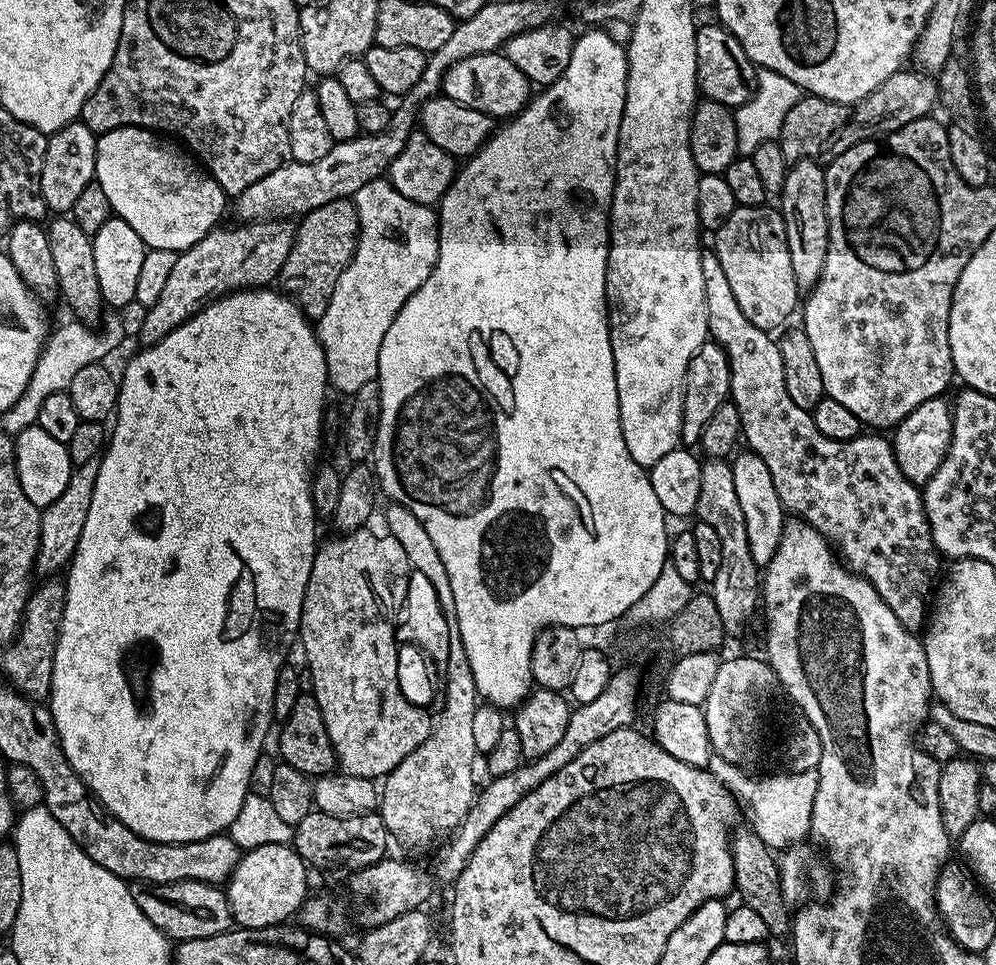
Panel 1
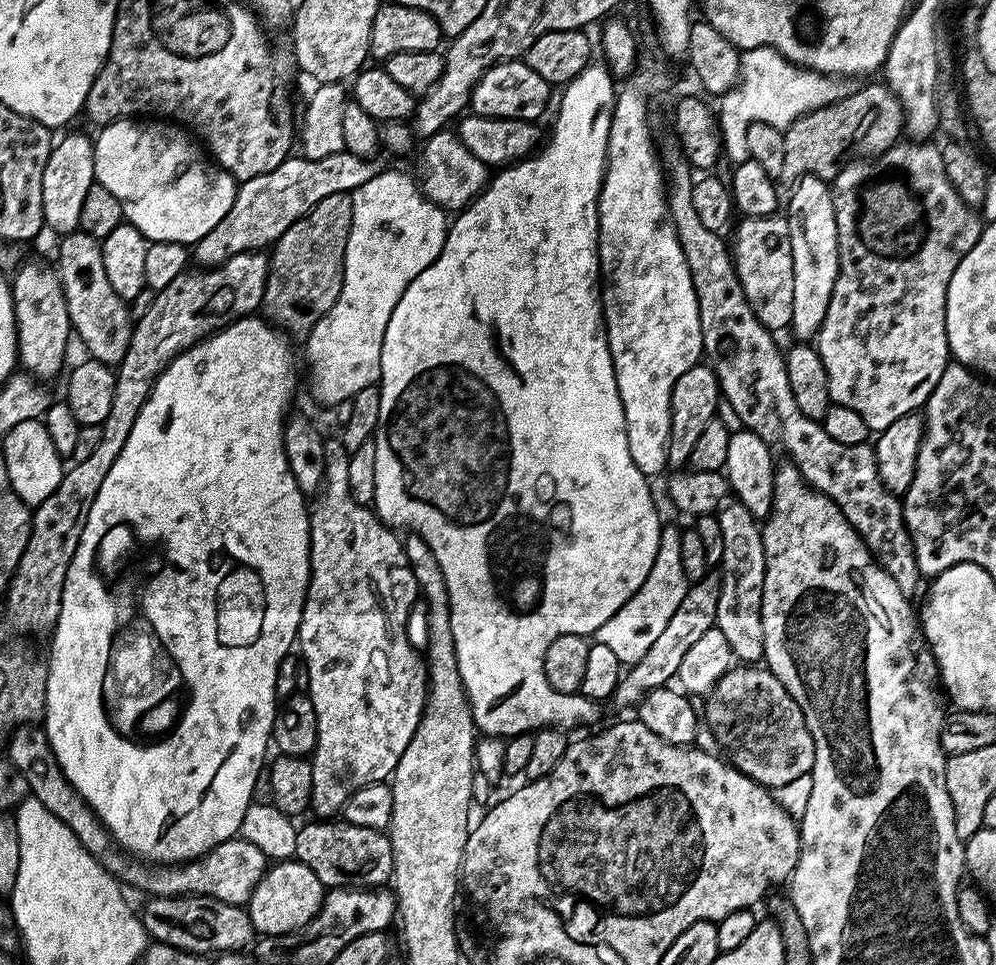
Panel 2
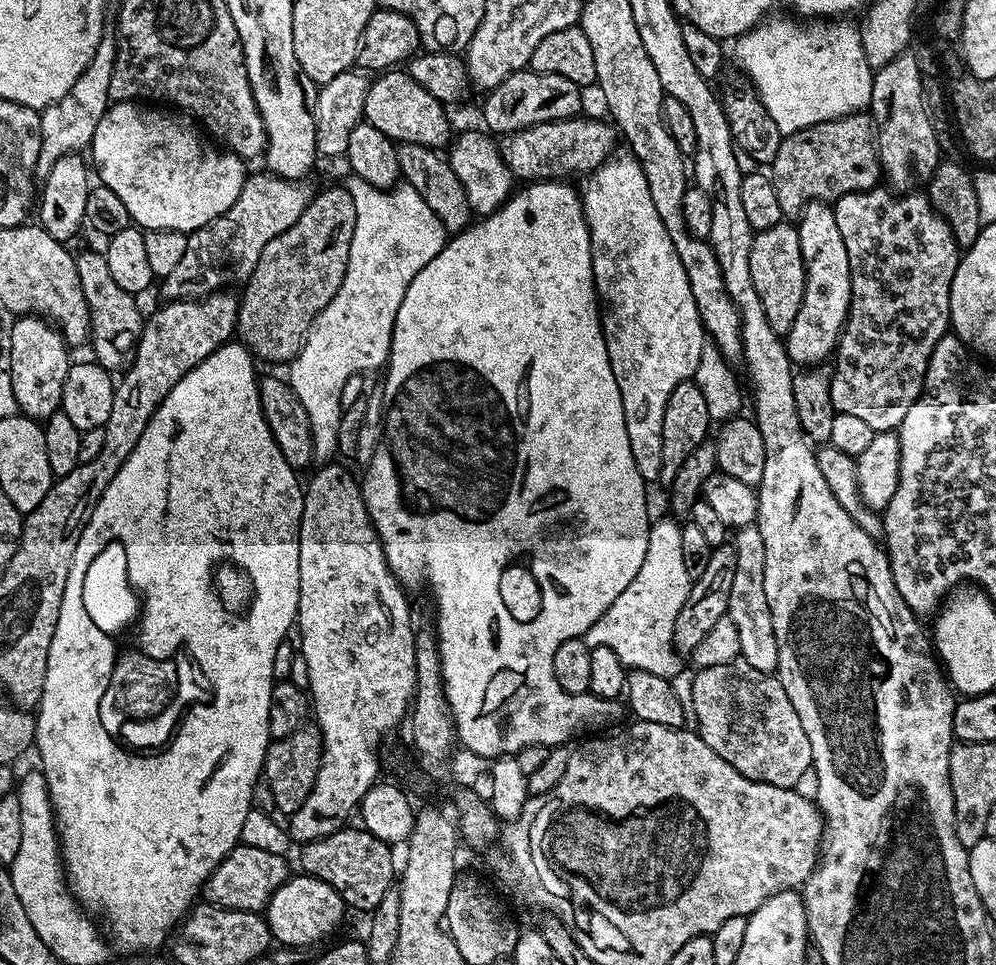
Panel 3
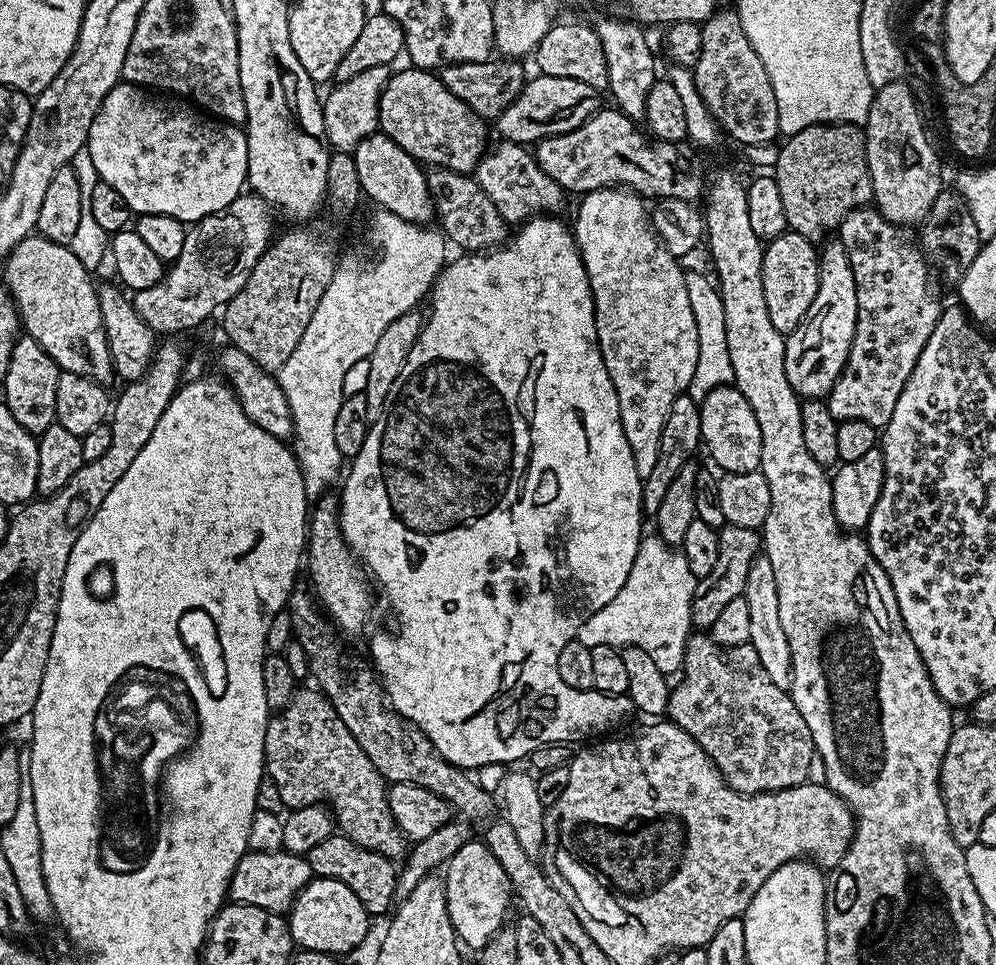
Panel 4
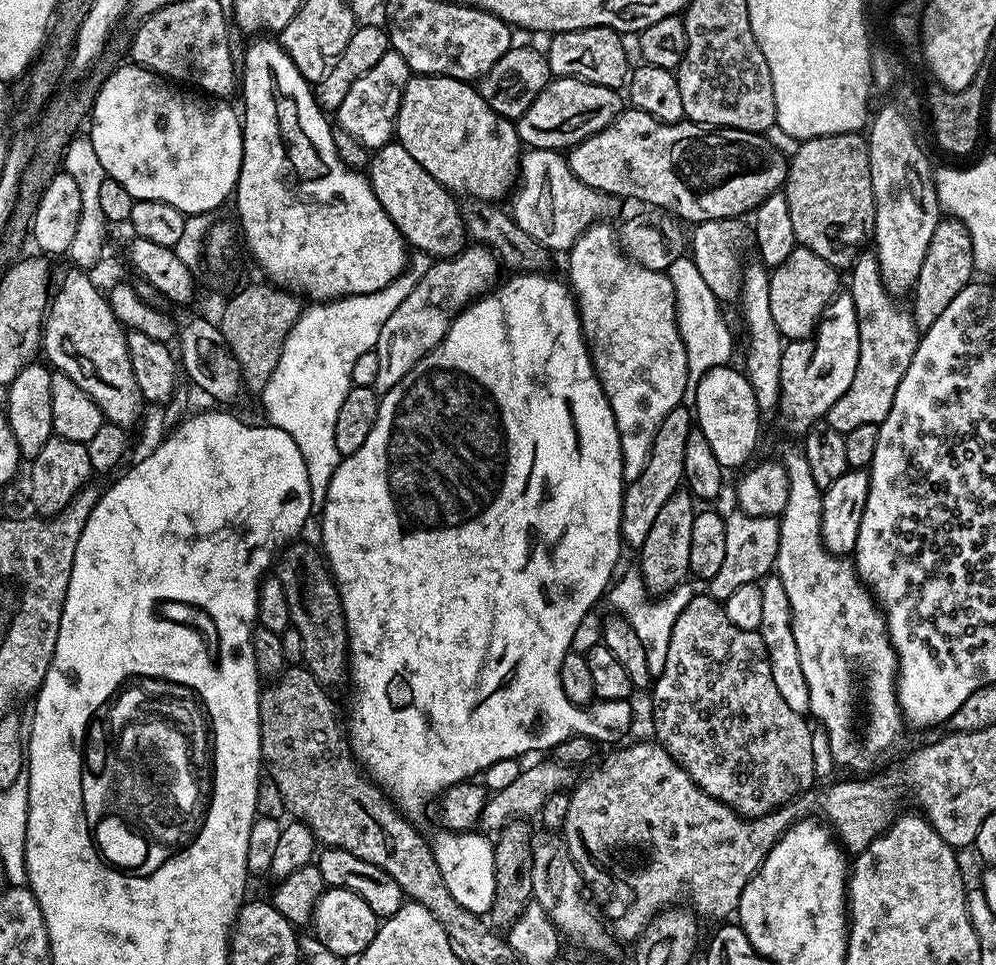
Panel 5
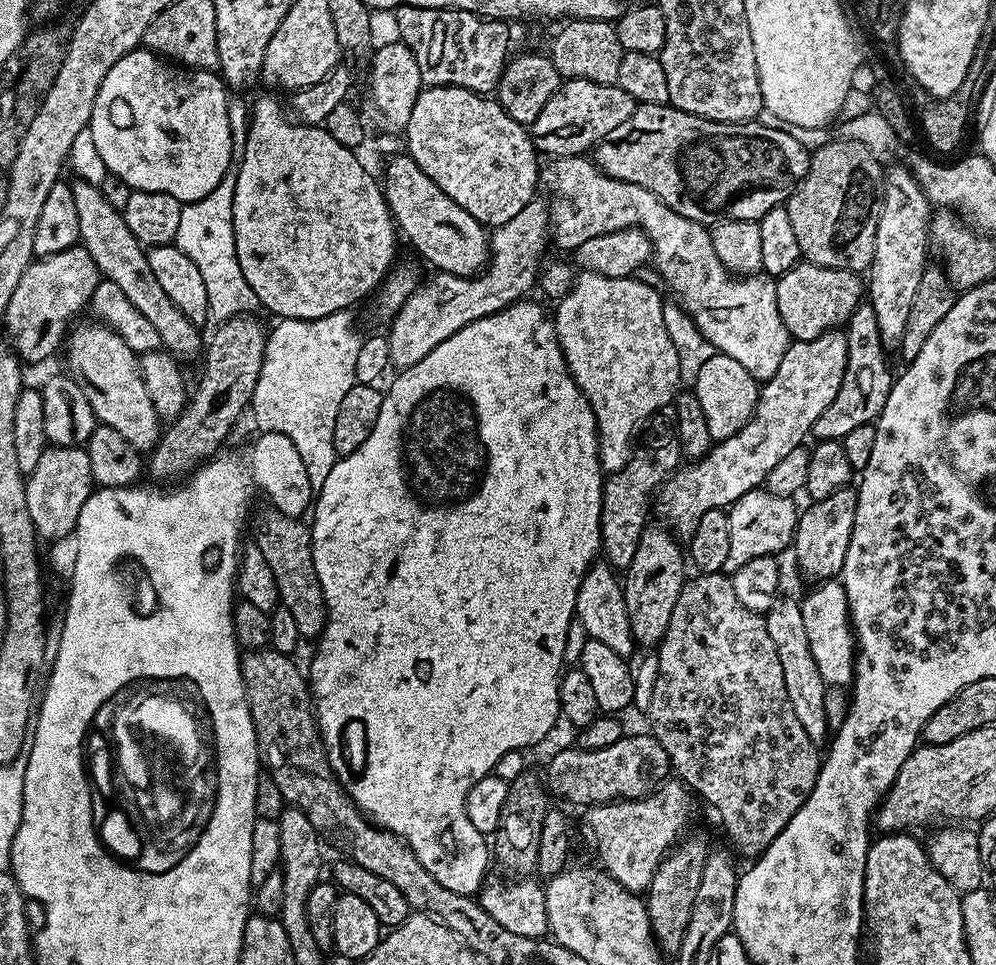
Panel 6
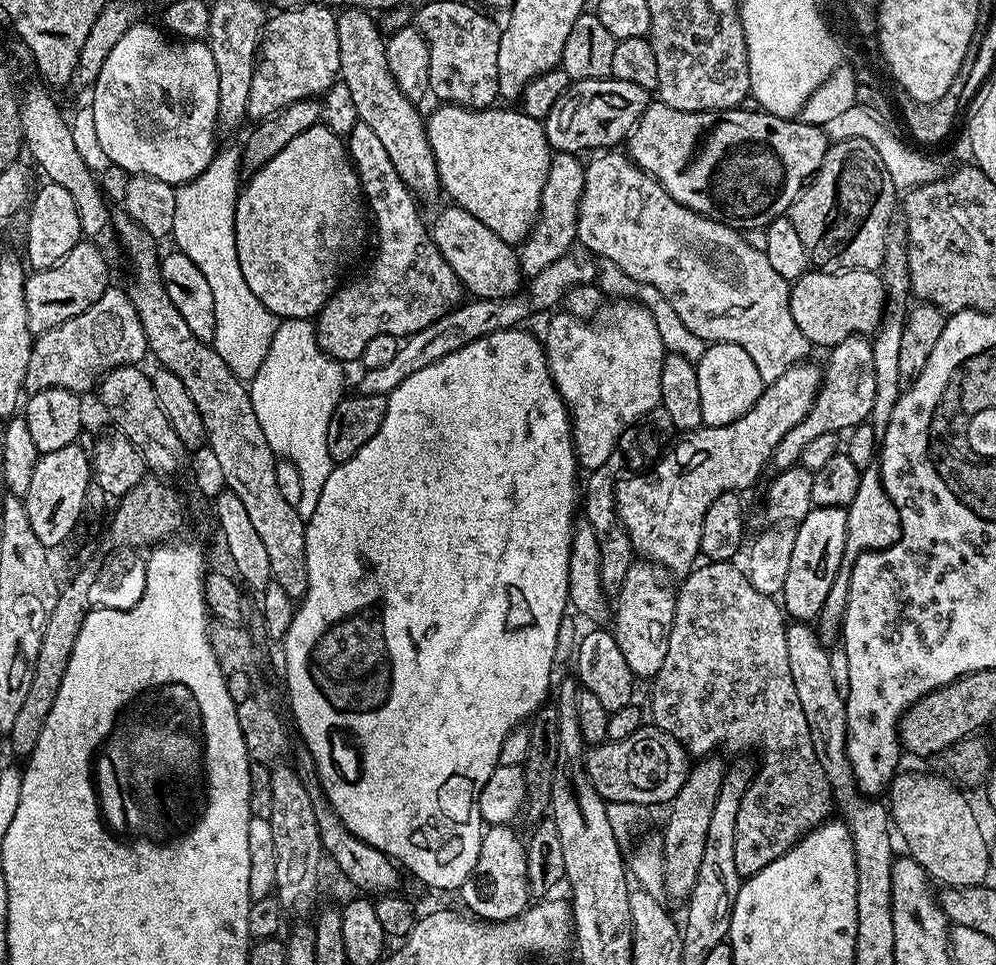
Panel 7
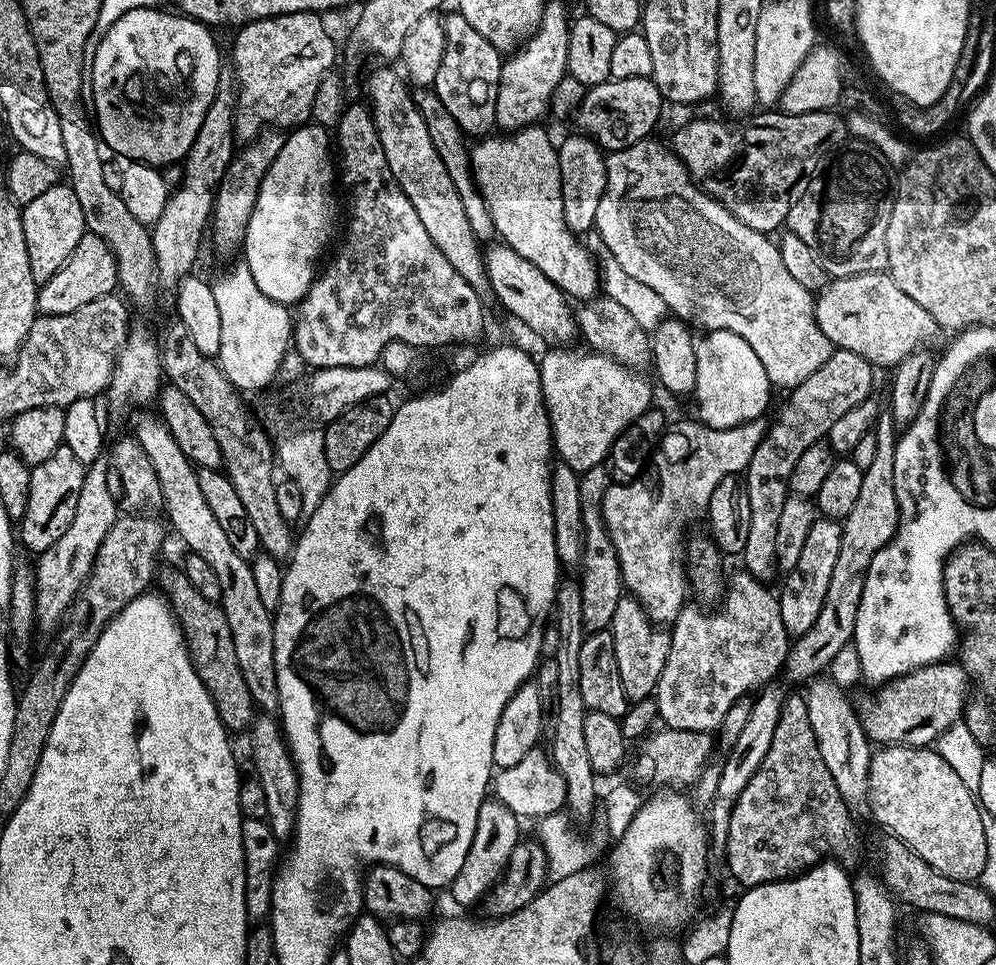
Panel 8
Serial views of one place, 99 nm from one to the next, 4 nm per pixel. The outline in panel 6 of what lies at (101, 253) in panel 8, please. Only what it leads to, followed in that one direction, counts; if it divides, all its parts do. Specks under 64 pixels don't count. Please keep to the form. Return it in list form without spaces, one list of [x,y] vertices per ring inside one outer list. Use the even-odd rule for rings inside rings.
[[[82,246],[67,248],[53,256],[33,259],[27,270],[22,274],[22,279],[14,290],[6,310],[2,314],[4,328],[8,331],[7,339],[10,341],[12,349],[20,357],[25,365],[40,364],[43,360],[48,360],[56,352],[56,347],[61,347],[60,335],[65,335],[68,323],[83,310],[92,304],[92,296],[96,293],[96,287],[100,284],[102,277],[94,258],[90,258],[90,250]]]

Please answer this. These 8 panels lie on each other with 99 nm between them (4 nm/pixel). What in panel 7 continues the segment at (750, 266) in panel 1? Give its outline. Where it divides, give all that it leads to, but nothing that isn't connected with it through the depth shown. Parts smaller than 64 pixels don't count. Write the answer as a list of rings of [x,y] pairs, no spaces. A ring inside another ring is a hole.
[[[809,270],[799,276],[790,288],[790,314],[798,322],[798,330],[806,334],[809,345],[821,344],[831,350],[835,344],[851,336],[867,337],[875,333],[886,311],[886,293],[879,271],[846,270],[821,272]]]

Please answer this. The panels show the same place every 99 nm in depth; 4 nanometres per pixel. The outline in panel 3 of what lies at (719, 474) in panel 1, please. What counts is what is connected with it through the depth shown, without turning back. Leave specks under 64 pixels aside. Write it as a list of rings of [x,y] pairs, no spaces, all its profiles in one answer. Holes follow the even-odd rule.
[[[748,524],[735,529],[734,543],[738,566],[734,572],[734,583],[730,586],[728,617],[738,626],[740,656],[750,662],[754,670],[775,673],[778,666],[778,638],[774,638],[770,602],[766,602],[766,542],[756,525]]]

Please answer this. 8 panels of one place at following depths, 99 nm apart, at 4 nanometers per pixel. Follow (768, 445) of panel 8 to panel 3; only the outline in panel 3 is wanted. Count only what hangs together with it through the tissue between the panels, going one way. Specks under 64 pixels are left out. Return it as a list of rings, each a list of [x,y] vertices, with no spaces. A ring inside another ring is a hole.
[[[877,186],[865,192],[851,192],[835,201],[834,211],[850,258],[852,297],[848,321],[834,353],[830,398],[837,412],[863,418],[876,432],[891,432],[899,429],[902,418],[920,396],[934,346],[949,331],[950,286],[962,249],[950,226],[920,190],[897,194]]]

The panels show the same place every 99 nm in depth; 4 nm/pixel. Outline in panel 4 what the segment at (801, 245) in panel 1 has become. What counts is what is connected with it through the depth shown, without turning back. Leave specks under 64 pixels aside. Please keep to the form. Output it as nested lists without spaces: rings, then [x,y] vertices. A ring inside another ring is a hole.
[[[832,238],[825,248],[819,249],[820,278],[818,294],[808,311],[809,317],[794,331],[787,333],[784,341],[786,378],[797,396],[804,400],[827,397],[834,382],[842,374],[848,361],[850,346],[854,342],[858,294],[854,286],[854,270],[850,270],[850,258],[839,238]]]

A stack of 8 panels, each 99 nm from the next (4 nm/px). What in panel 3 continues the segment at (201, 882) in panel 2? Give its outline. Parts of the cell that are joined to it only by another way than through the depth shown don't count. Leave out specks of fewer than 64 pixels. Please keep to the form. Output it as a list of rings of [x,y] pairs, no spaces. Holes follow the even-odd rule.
[[[240,844],[233,848],[229,856],[212,871],[202,889],[203,899],[213,904],[215,908],[263,913],[272,895],[289,878],[288,862],[285,857],[278,854],[269,854],[267,850],[258,850],[255,846]]]

